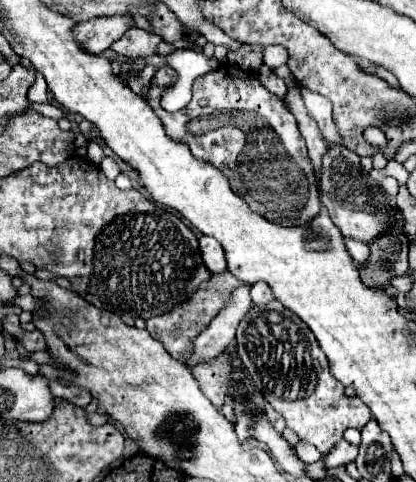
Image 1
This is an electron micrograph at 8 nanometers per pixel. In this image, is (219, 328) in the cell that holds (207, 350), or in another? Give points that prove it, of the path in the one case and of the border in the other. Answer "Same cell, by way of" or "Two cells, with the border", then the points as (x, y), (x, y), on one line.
Same cell, by way of (217, 341)

